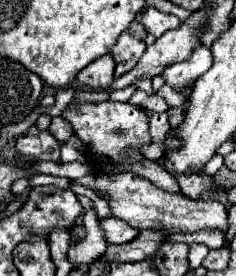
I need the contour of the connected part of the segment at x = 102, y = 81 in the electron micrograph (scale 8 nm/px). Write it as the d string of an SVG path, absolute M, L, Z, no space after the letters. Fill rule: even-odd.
M107 53L93 63L89 63L79 75L79 83L89 87L89 89L107 89L109 83L113 83L113 71L115 71L115 61Z

